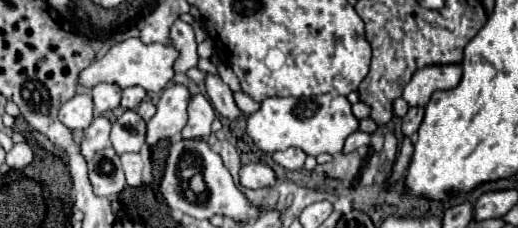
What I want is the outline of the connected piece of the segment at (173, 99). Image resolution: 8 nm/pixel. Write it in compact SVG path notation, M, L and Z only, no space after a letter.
M169 85L163 89L157 103L157 113L147 123L145 143L153 147L161 139L171 139L181 133L187 123L187 101L189 91L183 85Z

